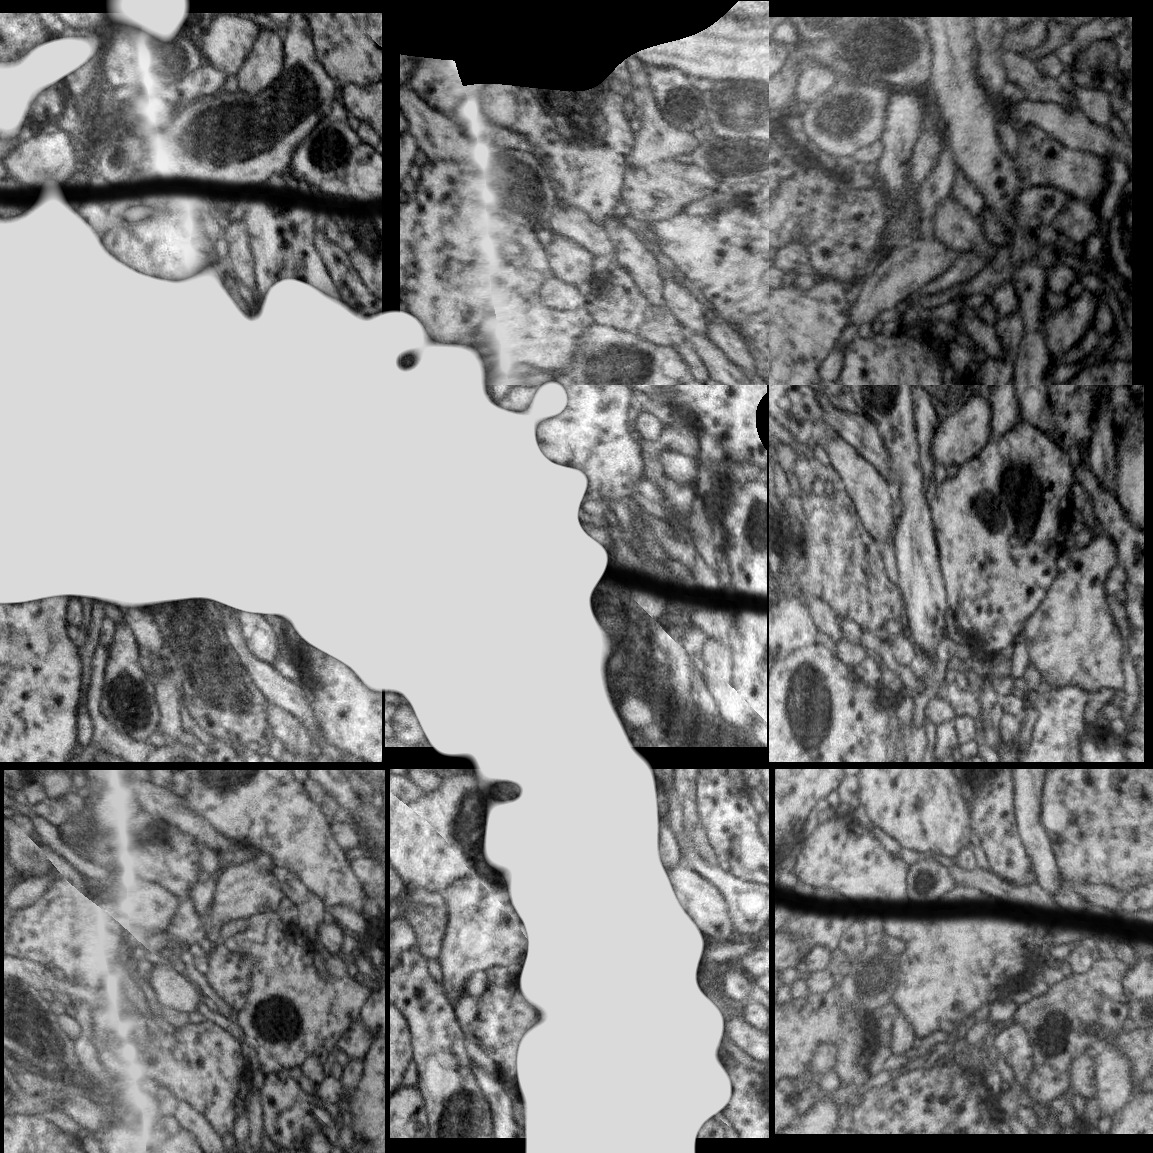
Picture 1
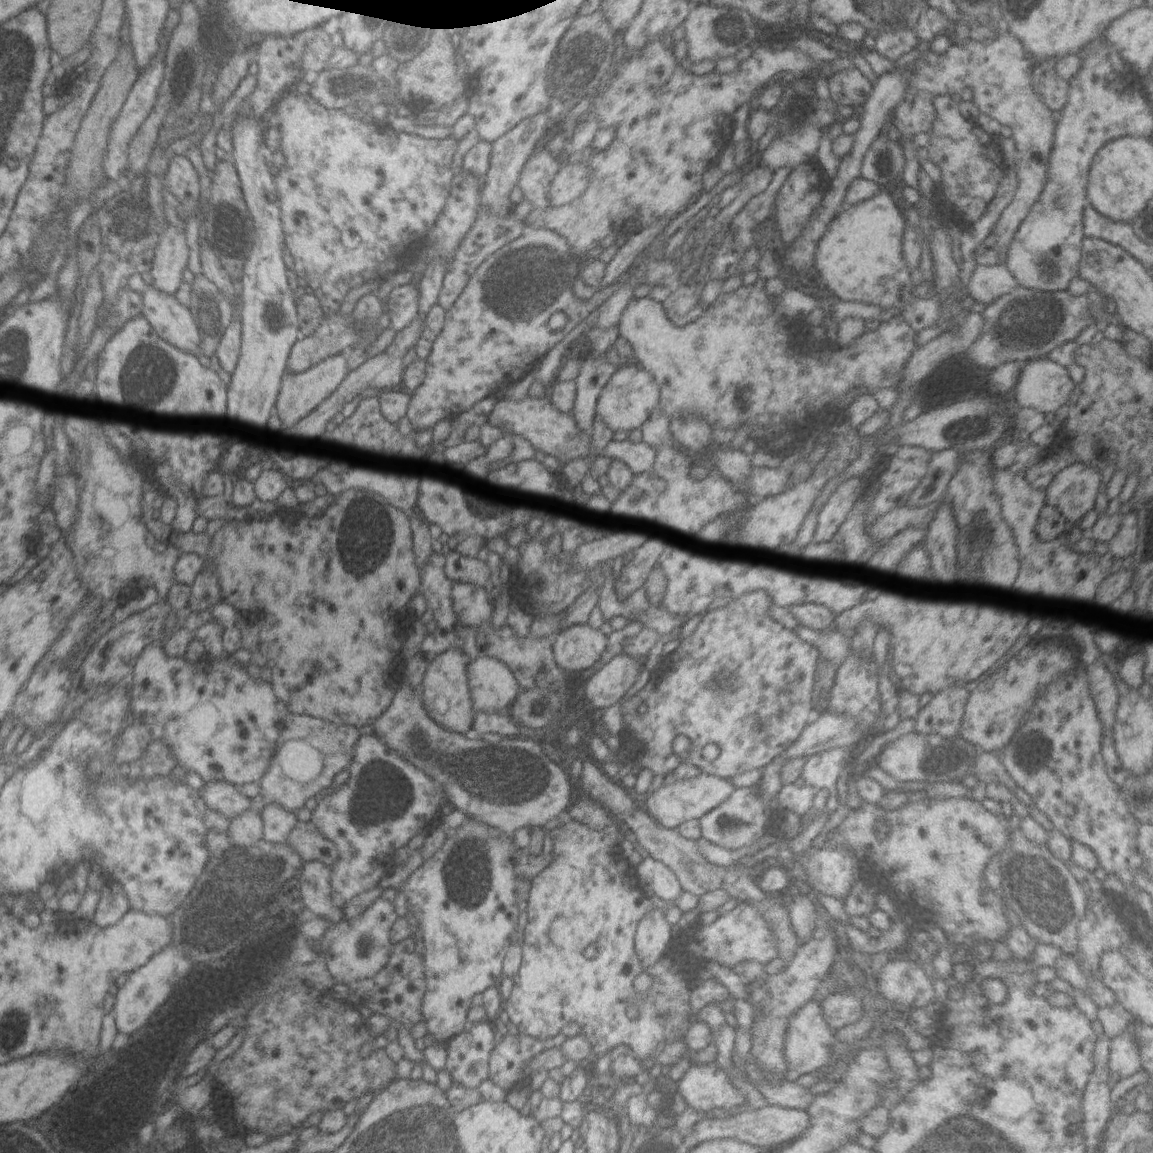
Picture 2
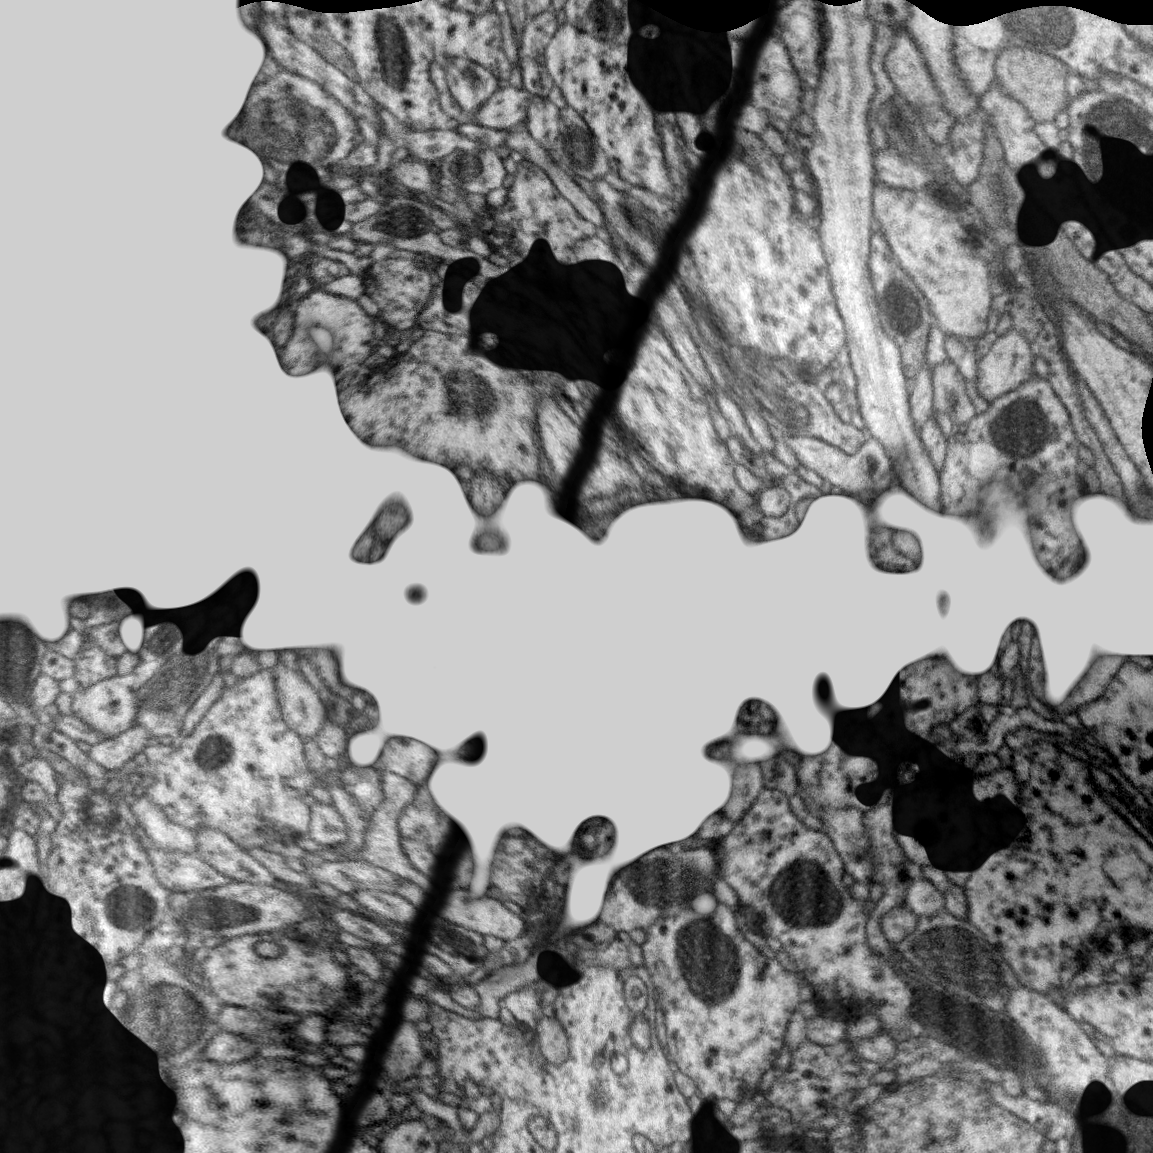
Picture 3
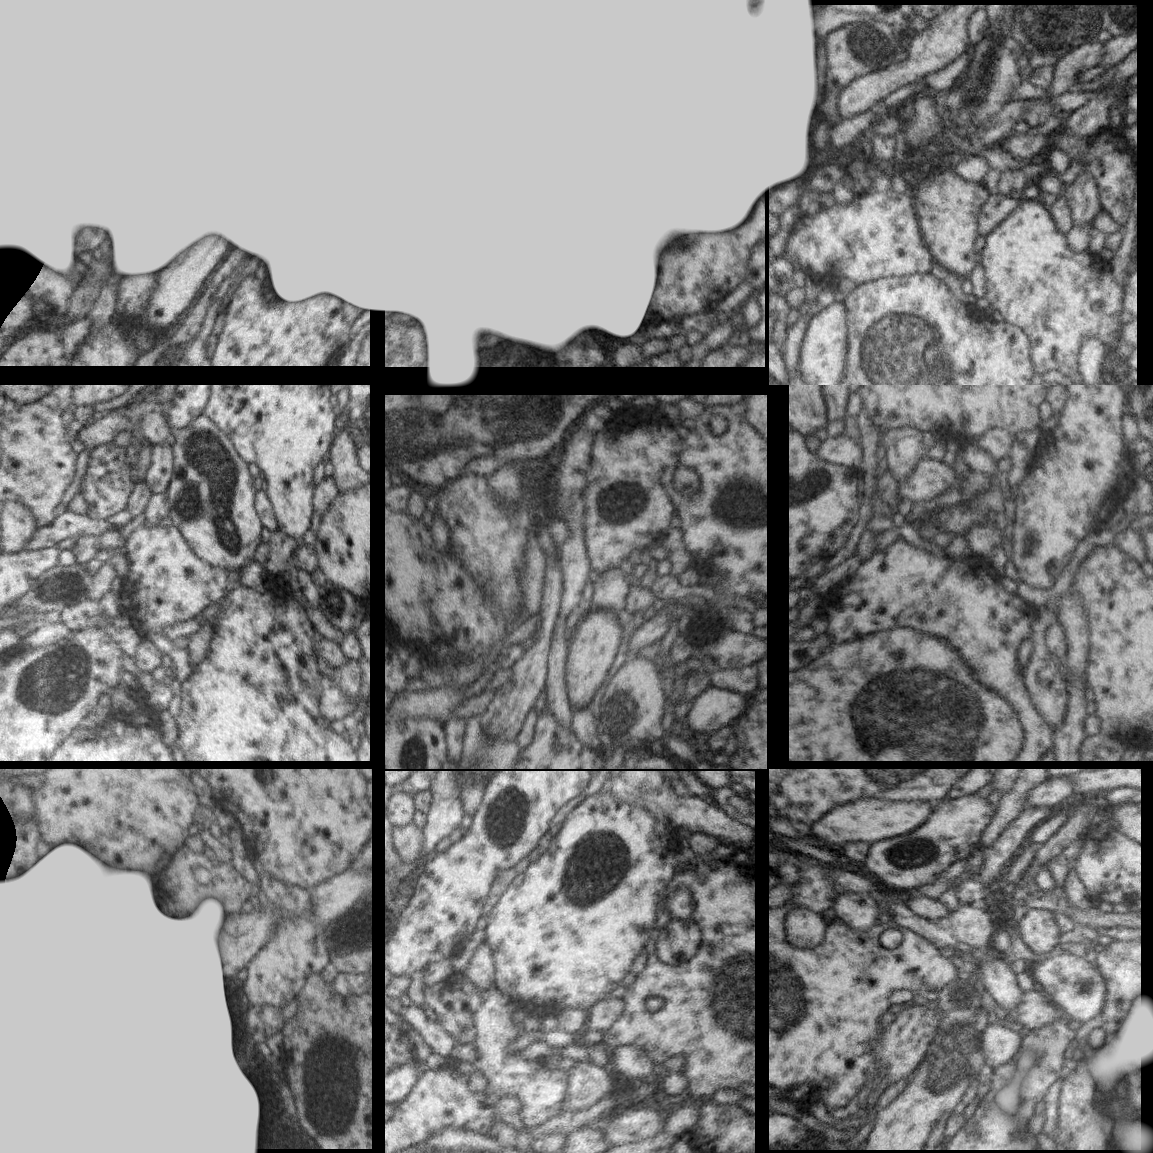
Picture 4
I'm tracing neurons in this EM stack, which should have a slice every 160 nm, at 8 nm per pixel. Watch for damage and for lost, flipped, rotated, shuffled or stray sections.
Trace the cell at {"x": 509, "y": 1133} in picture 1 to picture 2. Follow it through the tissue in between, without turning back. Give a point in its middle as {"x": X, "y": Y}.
{"x": 998, "y": 72}

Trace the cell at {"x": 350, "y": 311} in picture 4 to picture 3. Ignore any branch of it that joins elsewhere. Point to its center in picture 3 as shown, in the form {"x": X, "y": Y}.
{"x": 933, "y": 442}

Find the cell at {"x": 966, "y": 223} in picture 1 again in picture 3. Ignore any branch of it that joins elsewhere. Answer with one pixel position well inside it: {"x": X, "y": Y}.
{"x": 299, "y": 704}

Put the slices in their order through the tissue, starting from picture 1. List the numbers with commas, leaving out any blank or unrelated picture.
1, 2, 3, 4

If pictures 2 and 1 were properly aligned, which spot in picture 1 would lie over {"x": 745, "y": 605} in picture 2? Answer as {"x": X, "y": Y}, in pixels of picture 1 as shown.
{"x": 10, "y": 1099}

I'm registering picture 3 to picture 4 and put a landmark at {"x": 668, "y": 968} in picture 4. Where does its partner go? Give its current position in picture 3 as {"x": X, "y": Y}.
{"x": 648, "y": 1058}

